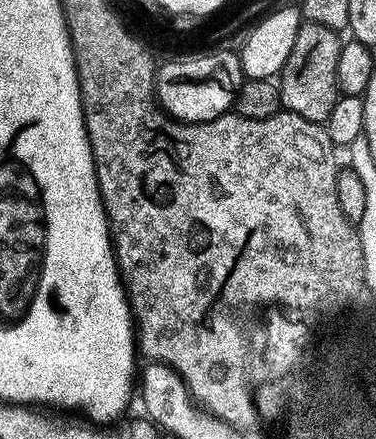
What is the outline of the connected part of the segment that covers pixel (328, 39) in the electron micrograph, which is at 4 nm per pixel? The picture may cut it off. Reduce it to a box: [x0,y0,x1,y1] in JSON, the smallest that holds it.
[278,24,345,127]

